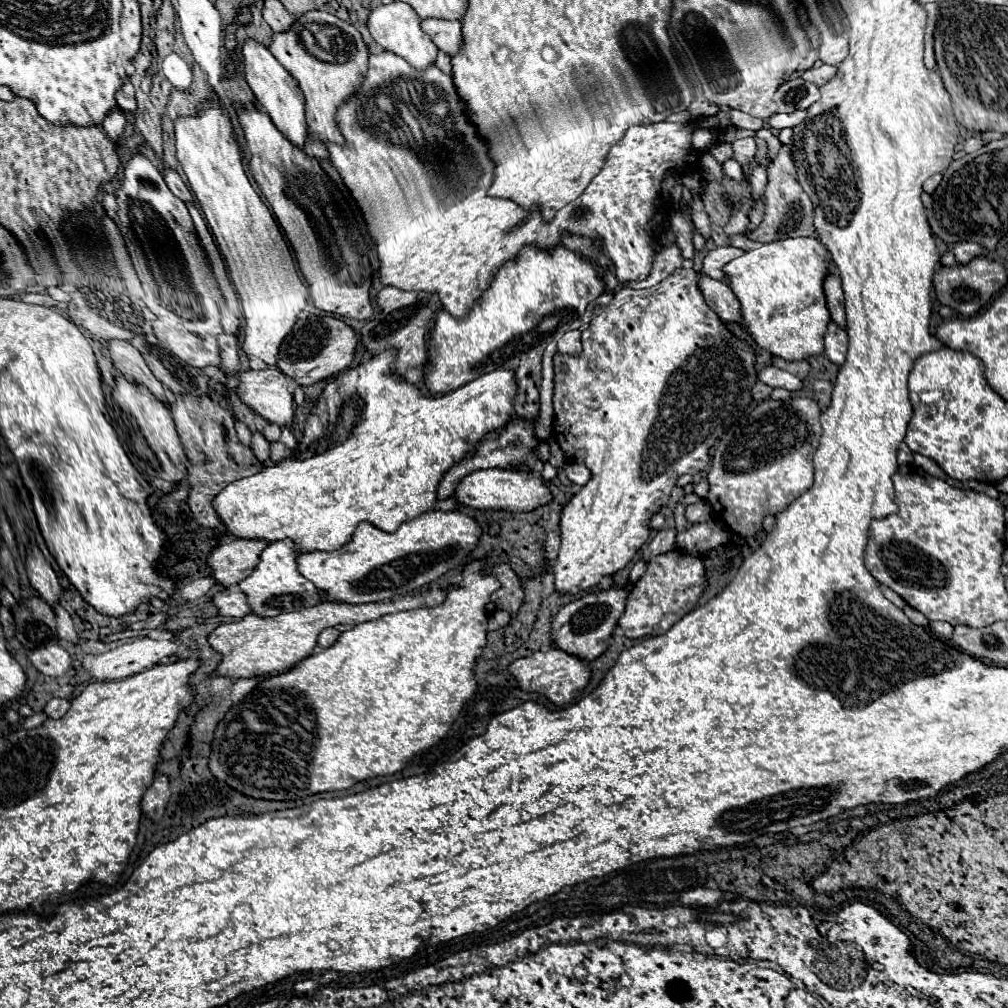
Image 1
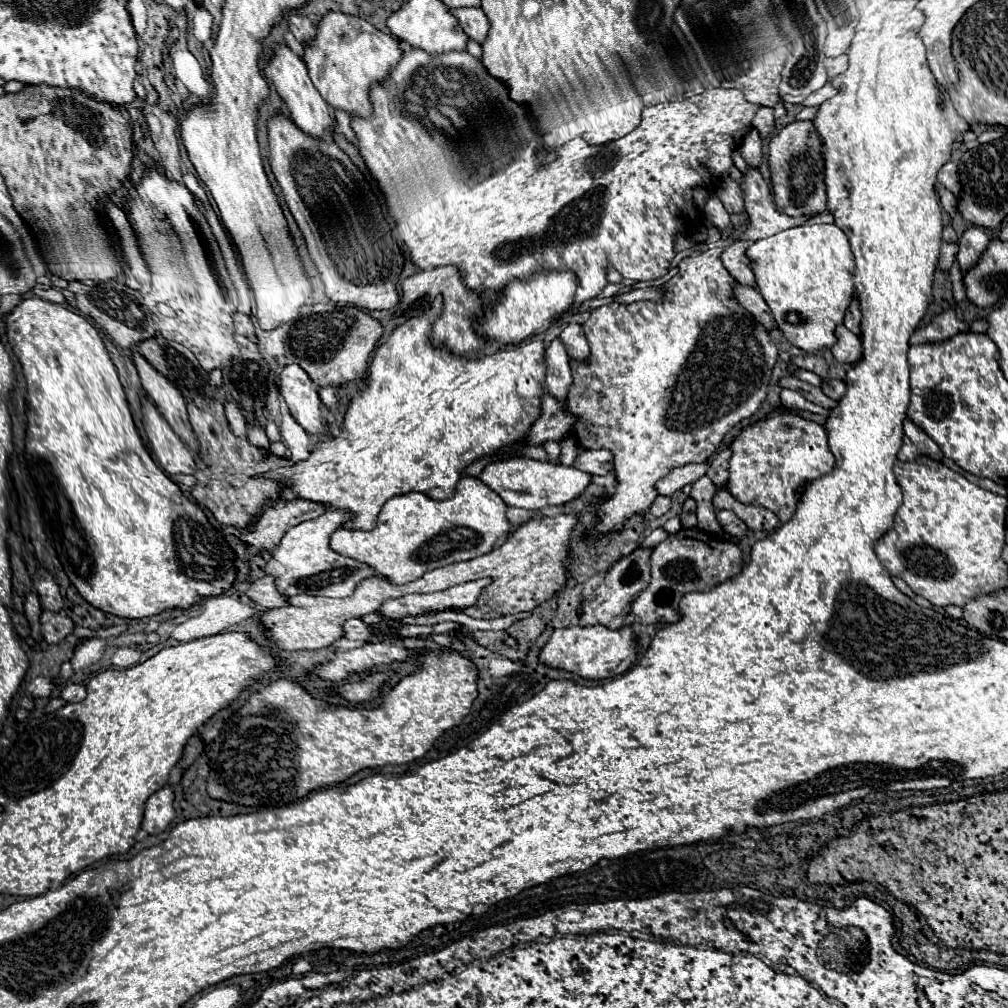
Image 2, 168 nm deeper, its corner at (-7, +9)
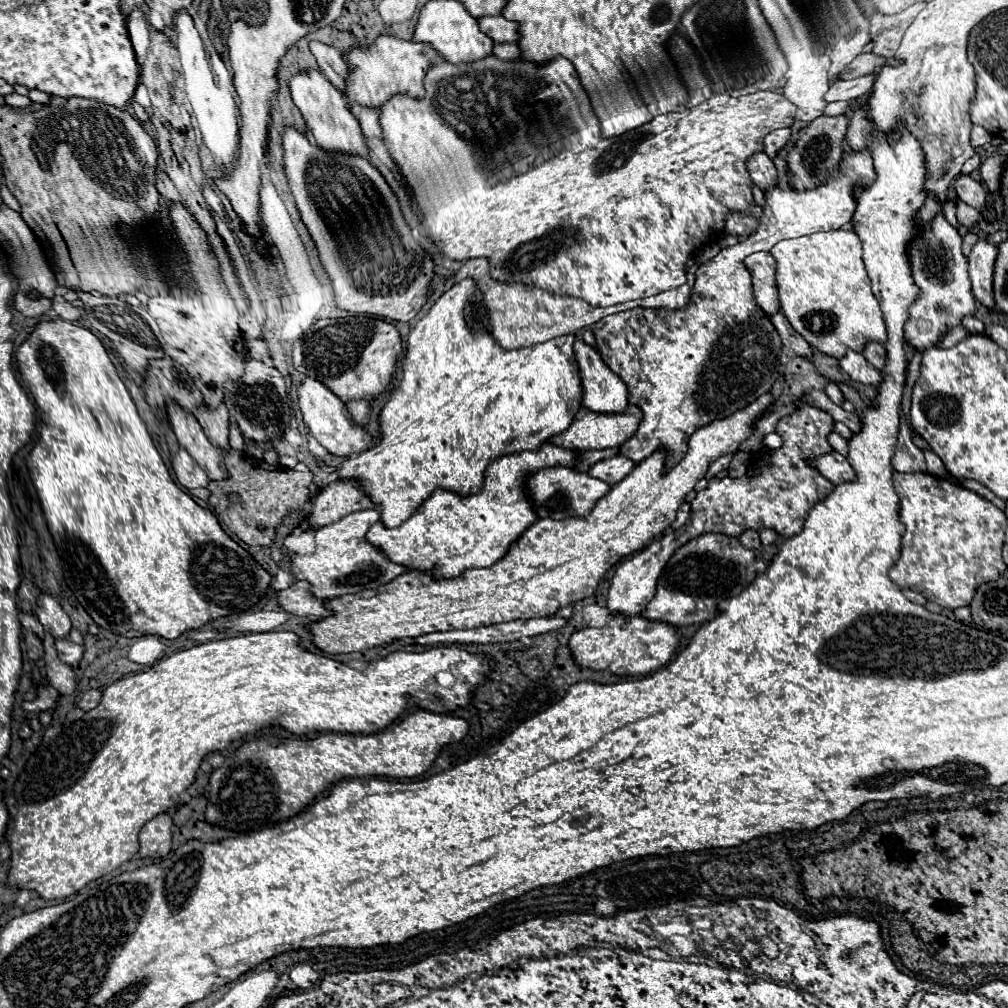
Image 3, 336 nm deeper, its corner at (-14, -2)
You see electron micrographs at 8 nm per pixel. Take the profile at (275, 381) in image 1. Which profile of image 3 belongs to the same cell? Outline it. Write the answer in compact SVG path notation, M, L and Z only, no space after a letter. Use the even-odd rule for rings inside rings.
M306 377L302 381L302 385L298 387L298 407L302 411L302 417L304 417L304 423L308 427L308 431L316 437L316 441L326 447L332 455L338 455L338 457L348 457L350 453L362 453L364 449L372 447L372 439L370 435L354 425L354 421L350 419L346 407L344 407L344 401L340 401L332 391L328 391L328 387L324 387L320 381L316 379L310 379Z

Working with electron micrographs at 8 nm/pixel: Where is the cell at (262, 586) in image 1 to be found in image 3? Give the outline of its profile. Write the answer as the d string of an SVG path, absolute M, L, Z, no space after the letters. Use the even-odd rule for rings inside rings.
M356 511L344 519L326 525L314 533L316 551L312 555L294 555L290 561L290 571L296 579L310 583L310 593L316 599L332 599L348 593L360 593L366 589L376 589L384 583L390 583L394 577L404 573L404 567L388 563L380 551L376 551L366 539L366 531L380 519L380 511Z

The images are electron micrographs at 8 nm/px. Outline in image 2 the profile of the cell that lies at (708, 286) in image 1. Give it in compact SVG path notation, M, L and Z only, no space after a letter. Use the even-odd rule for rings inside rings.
M737 284L733 292L735 292L735 296L737 296L737 302L739 302L745 310L749 310L767 330L777 328L777 324L775 324L775 320L773 320L773 314L771 314L771 310L769 310L769 306L765 304L763 296L757 292L757 288L749 288L749 286Z

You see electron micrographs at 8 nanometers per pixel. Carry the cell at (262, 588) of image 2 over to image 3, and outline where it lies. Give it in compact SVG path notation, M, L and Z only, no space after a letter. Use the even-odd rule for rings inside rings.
M296 581L288 589L278 591L278 605L290 613L290 615L300 615L300 617L312 617L312 619L322 619L330 615L330 611L324 607L324 601L316 599L308 591L308 583Z

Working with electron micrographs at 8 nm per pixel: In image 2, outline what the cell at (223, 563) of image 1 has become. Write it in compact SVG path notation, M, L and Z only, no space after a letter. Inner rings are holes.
M287 500L283 504L277 504L269 510L263 512L263 516L257 520L255 528L243 536L245 544L249 546L257 546L259 550L271 550L275 548L281 538L287 534L289 528L305 522L305 520L313 520L317 516L321 516L327 510L325 504L317 504L311 500Z

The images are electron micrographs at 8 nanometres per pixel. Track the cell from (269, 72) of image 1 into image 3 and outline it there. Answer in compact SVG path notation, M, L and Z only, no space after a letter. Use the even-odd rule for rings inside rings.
M306 69L290 79L290 91L292 91L292 101L300 109L308 131L316 139L316 143L328 151L340 151L340 153L352 153L360 157L368 157L368 149L364 143L364 137L360 133L360 125L356 117L350 113L346 107L346 97L332 85L328 79L316 71L316 69Z

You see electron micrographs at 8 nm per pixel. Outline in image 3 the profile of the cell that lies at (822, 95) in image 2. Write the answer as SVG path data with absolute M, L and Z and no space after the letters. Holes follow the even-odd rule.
M862 75L852 81L834 81L834 83L830 83L830 89L824 95L824 99L828 103L850 101L850 99L856 99L856 97L868 93L872 89L872 83L874 83L874 75Z

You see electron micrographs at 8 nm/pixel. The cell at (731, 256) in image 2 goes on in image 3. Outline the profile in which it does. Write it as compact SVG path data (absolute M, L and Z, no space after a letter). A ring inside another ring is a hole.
M758 251L752 253L744 259L744 265L750 271L752 277L752 287L754 287L754 299L756 303L768 313L776 313L780 309L778 301L778 289L776 289L776 261L772 259L770 253Z

